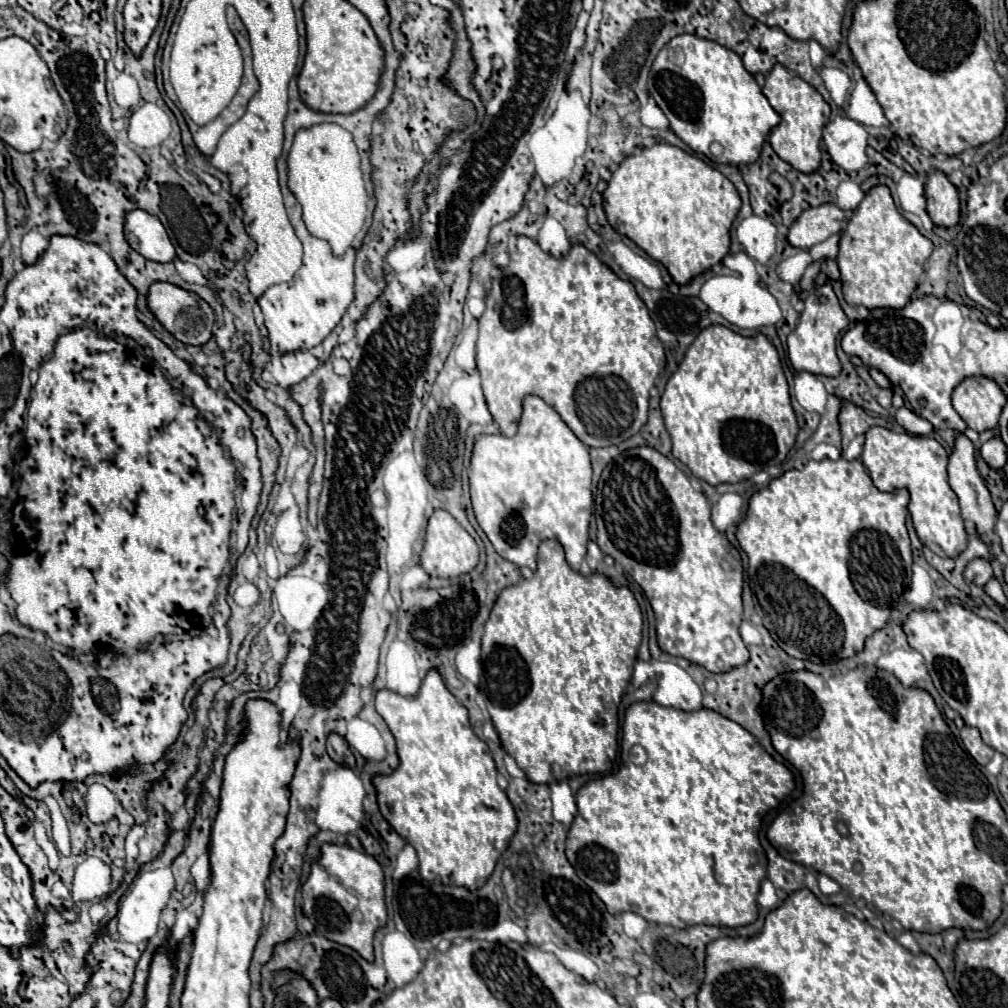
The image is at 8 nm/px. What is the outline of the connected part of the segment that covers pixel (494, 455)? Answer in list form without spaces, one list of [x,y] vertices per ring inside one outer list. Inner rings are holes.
[[[526,395],[514,437],[480,435],[474,441],[468,477],[474,515],[498,555],[534,571],[538,543],[558,537],[568,565],[580,569],[592,513],[592,467],[588,447],[550,405],[536,395]]]

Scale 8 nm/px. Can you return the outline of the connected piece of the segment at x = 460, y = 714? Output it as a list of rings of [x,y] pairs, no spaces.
[[[430,669],[430,671],[426,673],[424,681],[422,681],[420,691],[418,691],[416,695],[412,695],[412,697],[404,697],[404,695],[396,693],[396,691],[390,691],[390,689],[380,689],[380,691],[376,693],[376,711],[382,715],[382,719],[384,719],[386,725],[388,725],[388,729],[392,731],[392,735],[394,735],[394,739],[396,739],[398,759],[400,759],[400,765],[398,765],[392,773],[388,773],[388,775],[374,775],[374,777],[372,777],[372,785],[374,785],[374,789],[376,789],[376,799],[378,799],[380,813],[382,813],[384,819],[394,827],[394,831],[396,831],[398,835],[402,835],[402,837],[416,849],[418,861],[420,861],[418,871],[420,871],[422,879],[432,881],[434,877],[440,877],[442,883],[446,883],[446,885],[464,885],[464,887],[468,887],[468,889],[480,887],[480,885],[492,875],[498,857],[502,855],[502,851],[506,849],[508,841],[512,839],[512,835],[514,835],[514,831],[516,831],[516,823],[518,823],[518,821],[516,821],[514,807],[510,805],[510,801],[506,803],[506,793],[504,793],[504,791],[500,789],[500,785],[498,785],[498,773],[496,773],[496,765],[494,765],[494,759],[492,759],[492,755],[490,755],[488,745],[486,745],[482,739],[478,739],[478,737],[474,735],[472,727],[470,727],[468,709],[448,691],[448,687],[446,687],[442,675],[438,673],[438,669]]]

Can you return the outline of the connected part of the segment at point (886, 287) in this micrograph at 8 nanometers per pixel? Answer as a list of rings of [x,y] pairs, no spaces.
[[[886,185],[872,187],[852,211],[844,231],[840,231],[840,251],[836,261],[846,303],[864,305],[868,309],[902,309],[910,301],[930,253],[932,241],[898,213],[890,189]]]

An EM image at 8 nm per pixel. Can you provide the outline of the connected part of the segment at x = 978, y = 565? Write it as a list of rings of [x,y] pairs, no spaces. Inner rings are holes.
[[[972,559],[964,569],[964,579],[984,587],[992,577],[992,565],[988,559]]]

